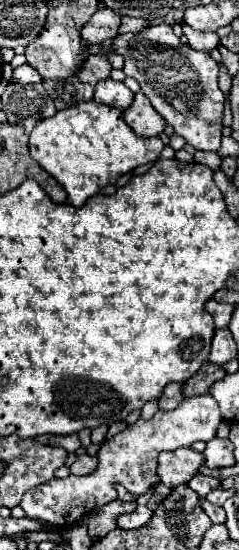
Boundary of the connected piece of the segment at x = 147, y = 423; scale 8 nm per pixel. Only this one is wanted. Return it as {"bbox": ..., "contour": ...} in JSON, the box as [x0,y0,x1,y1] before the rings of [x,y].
{"bbox":[20,395,222,529],"contour":[[[198,395],[184,399],[174,411],[156,411],[152,419],[138,419],[122,433],[106,439],[98,449],[98,467],[84,477],[68,475],[66,479],[50,479],[38,487],[26,491],[20,501],[26,517],[40,519],[52,527],[66,529],[82,515],[110,503],[116,499],[114,485],[124,485],[134,495],[144,495],[152,485],[156,485],[158,473],[158,453],[174,451],[180,447],[190,447],[194,441],[210,441],[216,435],[222,415],[218,403],[210,395]]]}

